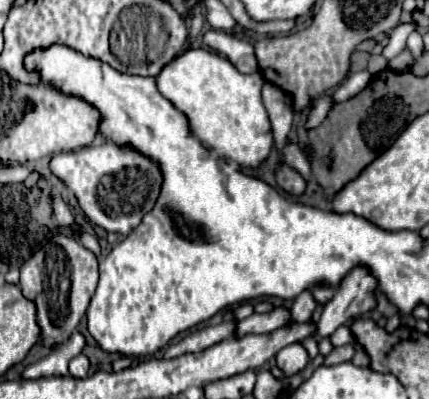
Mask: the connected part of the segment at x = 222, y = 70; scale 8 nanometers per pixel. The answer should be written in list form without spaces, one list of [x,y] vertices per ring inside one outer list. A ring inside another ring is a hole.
[[[192,48],[174,58],[156,80],[162,96],[188,118],[192,134],[202,144],[218,152],[226,162],[244,170],[258,168],[270,156],[274,136],[260,98],[264,80],[258,72],[242,74],[224,56],[206,48]]]

